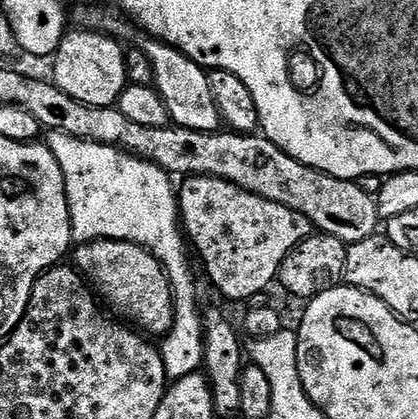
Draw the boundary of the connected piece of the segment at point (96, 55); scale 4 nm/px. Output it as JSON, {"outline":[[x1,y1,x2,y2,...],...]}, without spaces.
{"outline":[[100,30,84,31,66,31,65,37,61,39,61,44,51,57,51,63,53,63,52,83,56,84,59,90,63,90,63,94,71,94,71,98,75,98,87,106,112,108,127,86,126,49,120,48,117,45,120,43,114,37]]}

